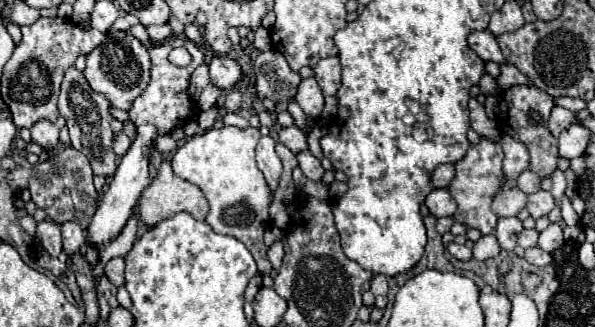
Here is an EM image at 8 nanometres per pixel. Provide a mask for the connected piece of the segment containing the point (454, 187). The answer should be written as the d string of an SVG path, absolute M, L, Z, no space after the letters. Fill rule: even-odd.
M482 138L480 144L476 144L476 146L472 144L470 150L466 152L466 156L460 162L456 162L456 176L448 186L452 198L458 204L458 210L454 214L456 222L464 222L468 228L478 228L482 234L494 234L498 218L492 214L490 204L492 204L494 194L504 184L502 158L504 158L504 152L502 152L500 144Z

